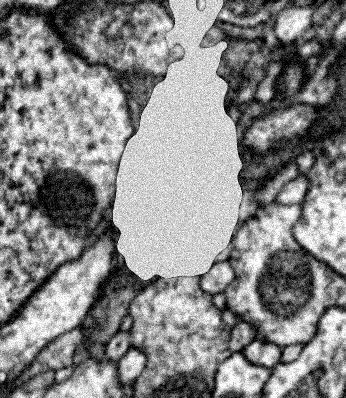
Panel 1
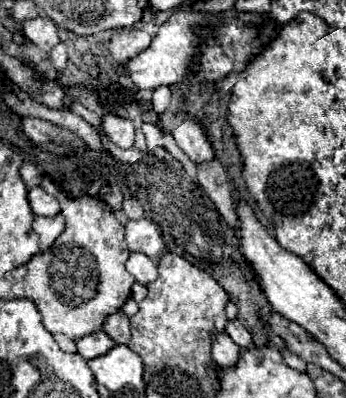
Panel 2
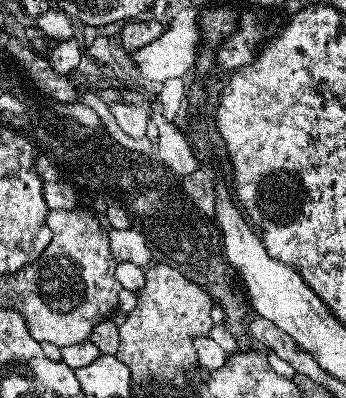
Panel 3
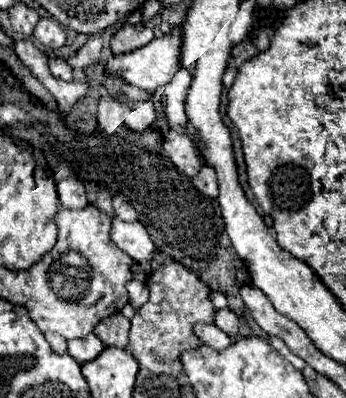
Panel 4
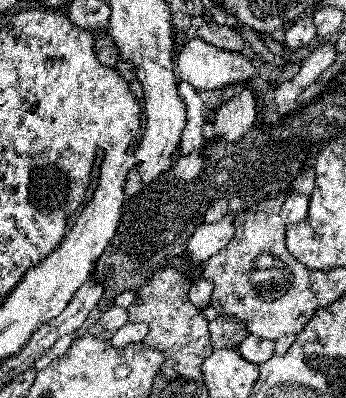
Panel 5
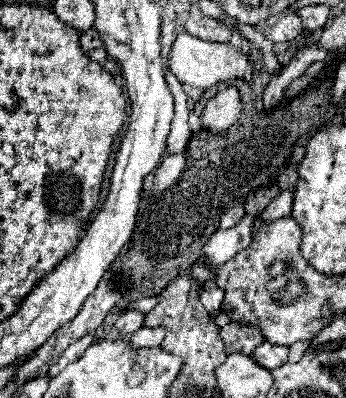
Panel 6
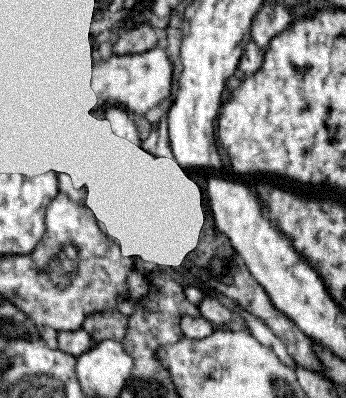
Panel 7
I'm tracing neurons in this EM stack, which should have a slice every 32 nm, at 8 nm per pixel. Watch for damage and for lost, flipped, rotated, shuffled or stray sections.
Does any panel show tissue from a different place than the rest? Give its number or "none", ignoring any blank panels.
none

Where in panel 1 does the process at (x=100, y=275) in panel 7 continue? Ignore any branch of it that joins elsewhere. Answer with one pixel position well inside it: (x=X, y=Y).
(x=280, y=290)

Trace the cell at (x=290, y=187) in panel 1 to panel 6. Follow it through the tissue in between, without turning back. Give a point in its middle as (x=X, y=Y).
(x=280, y=206)

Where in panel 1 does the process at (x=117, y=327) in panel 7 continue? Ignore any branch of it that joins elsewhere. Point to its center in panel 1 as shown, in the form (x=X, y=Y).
(x=241, y=335)

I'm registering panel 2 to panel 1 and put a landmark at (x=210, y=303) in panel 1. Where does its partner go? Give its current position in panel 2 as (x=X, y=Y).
(x=148, y=294)

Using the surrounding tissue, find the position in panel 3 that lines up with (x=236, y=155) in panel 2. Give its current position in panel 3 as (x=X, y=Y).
(x=223, y=164)

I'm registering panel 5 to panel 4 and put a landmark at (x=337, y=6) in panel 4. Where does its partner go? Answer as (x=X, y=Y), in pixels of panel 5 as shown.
(x=30, y=19)

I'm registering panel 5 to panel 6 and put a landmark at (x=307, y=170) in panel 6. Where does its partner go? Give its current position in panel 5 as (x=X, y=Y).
(x=321, y=176)

